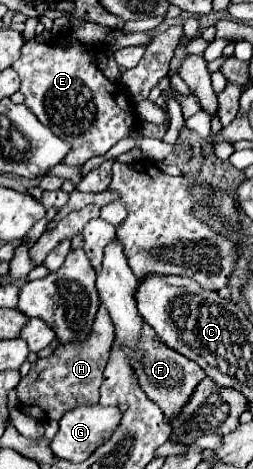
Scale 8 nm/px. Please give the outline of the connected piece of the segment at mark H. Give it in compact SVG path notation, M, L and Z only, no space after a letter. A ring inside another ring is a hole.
M103 304L99 306L93 330L87 340L79 344L65 344L57 346L55 352L49 358L39 358L33 366L29 376L25 376L19 386L19 400L21 400L21 410L25 414L31 414L35 420L43 422L47 418L51 420L61 420L61 416L77 406L91 406L99 402L99 386L103 380L103 370L109 358L109 350L113 344L115 332L113 324L109 318L107 308Z

